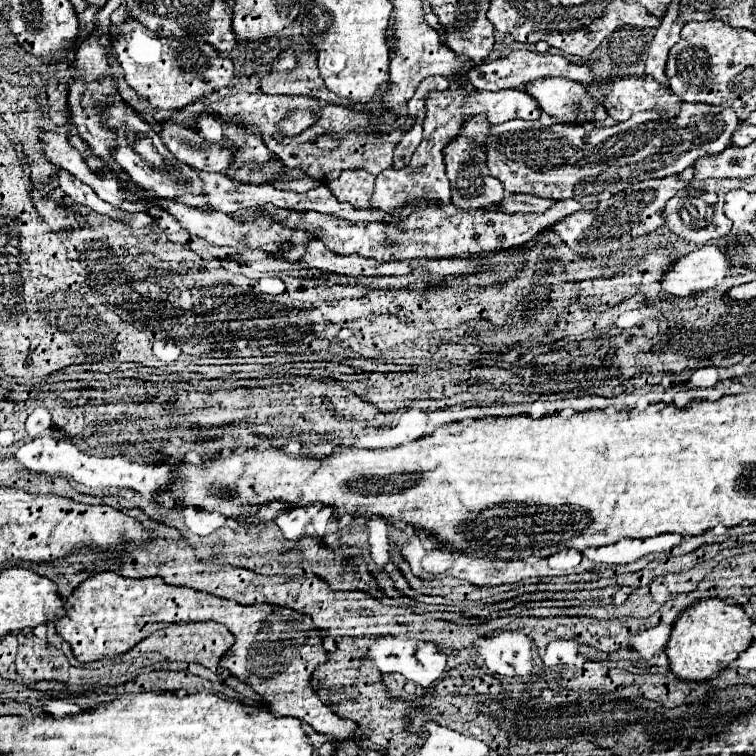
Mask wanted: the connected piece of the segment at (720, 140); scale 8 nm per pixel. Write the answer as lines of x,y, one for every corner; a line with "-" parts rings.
682,102
680,112
676,116
668,116
660,110
644,110
634,114
630,120
612,126
612,128
588,128
582,124
542,124
538,120
524,122
524,120
508,120
504,124
492,126
490,138
486,140
488,150
488,168
494,178
498,178
506,192
526,192
536,194
540,198
550,200
564,200
574,198
584,202
608,200
612,194
628,188
632,182
648,180
648,178
664,178
670,174
678,174
694,164
696,158
704,154
718,154
722,152
732,138
732,132
738,126
738,118
734,110
728,106
712,106
712,104
692,104

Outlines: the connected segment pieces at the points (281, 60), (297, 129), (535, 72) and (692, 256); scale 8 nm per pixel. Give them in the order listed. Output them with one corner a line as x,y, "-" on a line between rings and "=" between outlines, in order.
291,48
283,51
274,62
274,68
280,70
280,72
288,72
288,70
292,70
294,66
296,66
296,62
294,62
294,51
=
296,112
296,114
290,114
284,122
280,122
280,132
282,134
288,134
288,136
296,136
300,134
302,130
306,130
308,126
312,126
312,122
316,120
316,114
314,112
=
514,50
508,58
500,58
500,60
488,60
484,64
480,64
476,70
472,70
468,74
468,78
464,78
464,82
472,82
472,86
476,90
504,90
504,88
520,88
522,84
528,84
528,82
534,82
538,78
544,78
544,76
562,76
562,78
570,78
570,80
576,80
580,84
590,84
594,80
594,74
592,70
582,64
570,64
566,58
558,56
558,54
538,54
538,52
532,52
532,50
=
714,244
692,250
674,262
672,270
664,276
662,288
674,296
688,296
710,290
732,272
728,254

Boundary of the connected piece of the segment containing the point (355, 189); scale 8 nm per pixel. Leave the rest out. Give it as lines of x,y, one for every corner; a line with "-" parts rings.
344,170
338,180
328,184
328,190
336,196
338,202
348,202
356,210
378,210
370,206
374,178
366,170

